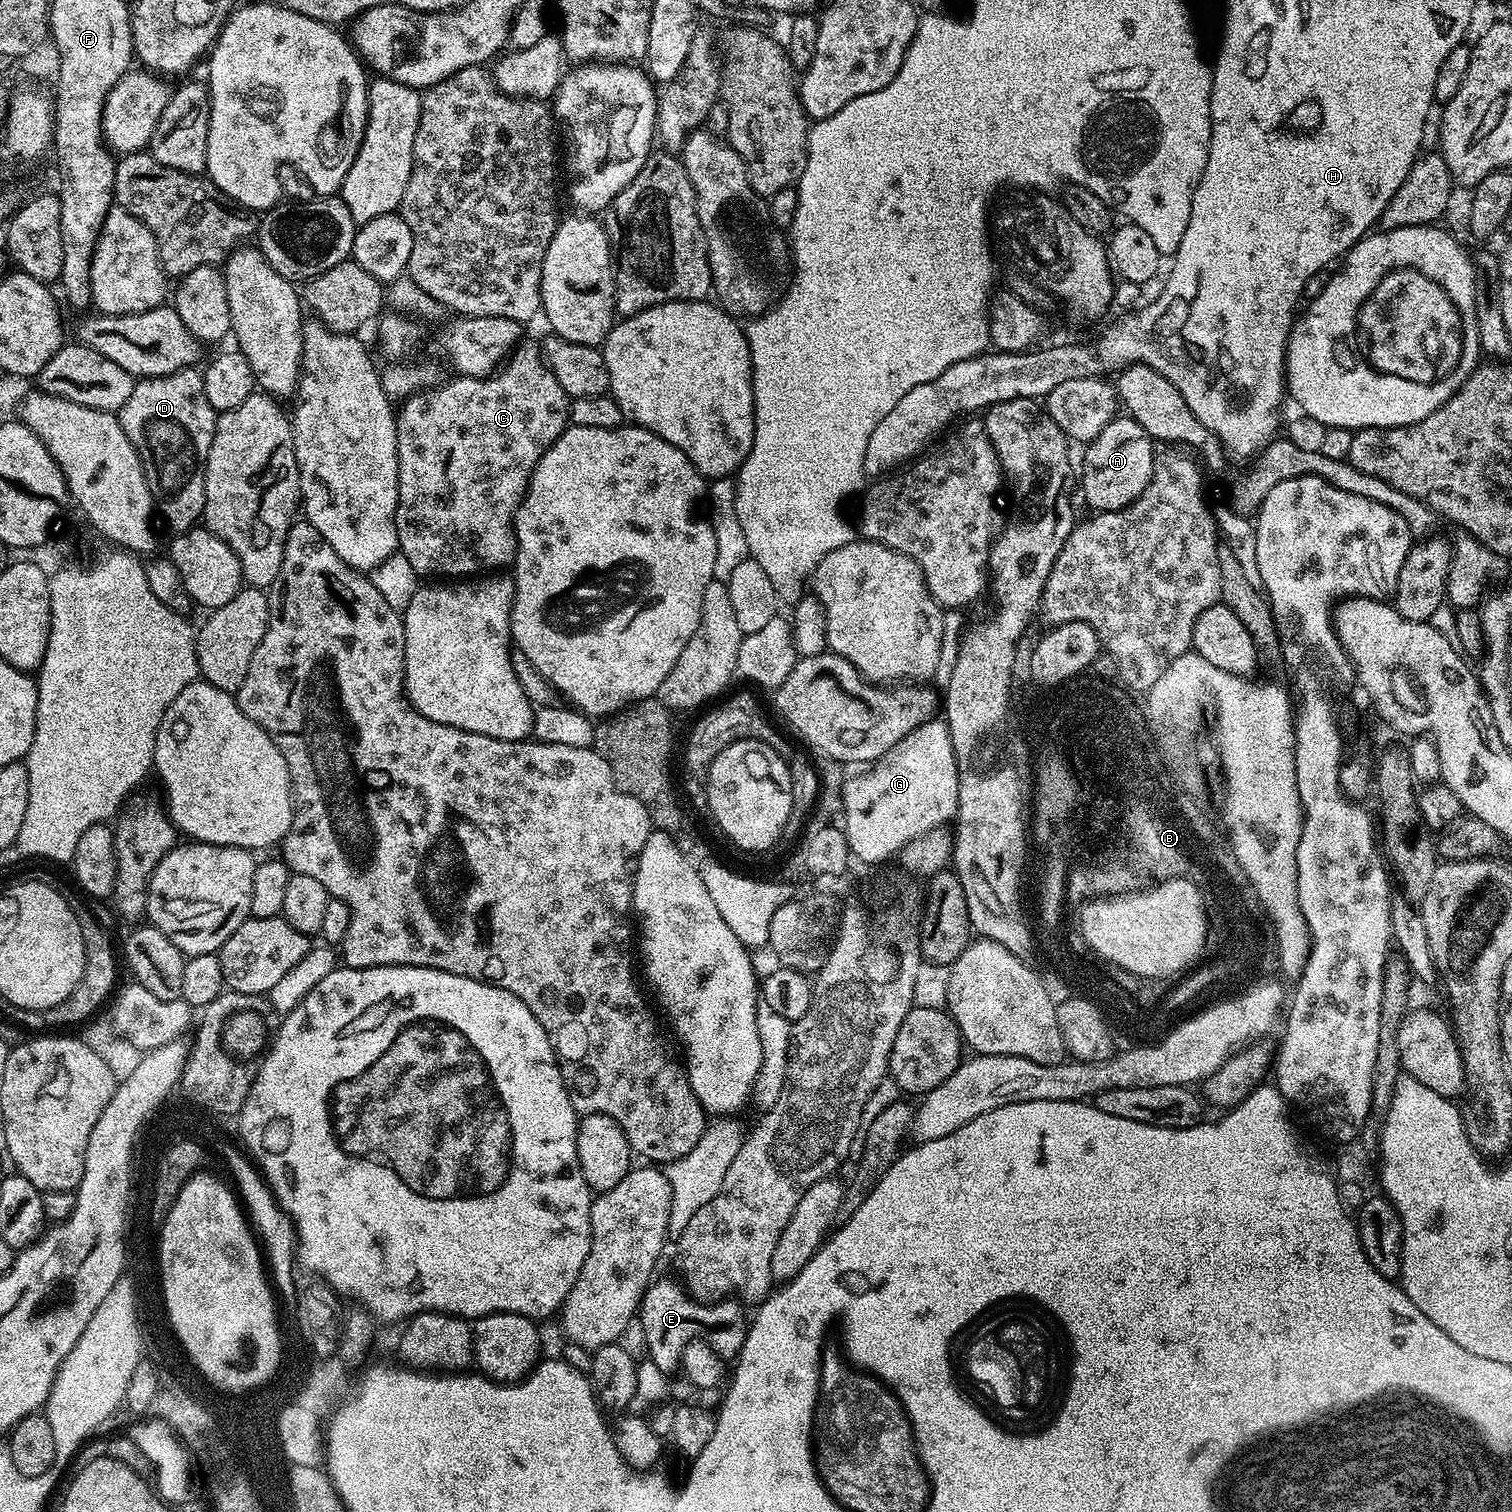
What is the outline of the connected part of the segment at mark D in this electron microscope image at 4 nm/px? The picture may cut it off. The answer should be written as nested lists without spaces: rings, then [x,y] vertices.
[[[193,366],[174,374],[141,379],[118,415],[126,438],[140,455],[159,519],[161,516],[176,532],[197,527],[204,514],[204,467],[214,442],[218,415],[210,406],[210,398],[206,398],[203,371]]]

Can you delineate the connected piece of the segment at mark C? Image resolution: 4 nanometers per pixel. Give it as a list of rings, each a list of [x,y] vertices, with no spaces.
[[[528,338],[521,339],[520,343],[516,345],[514,351],[509,355],[508,359],[496,369],[495,372],[490,376],[461,376],[457,375],[456,380],[448,380],[445,384],[437,386],[433,392],[424,392],[425,390],[417,391],[415,394],[407,397],[403,401],[404,404],[399,405],[398,411],[396,412],[396,433],[398,434],[398,506],[396,507],[396,542],[398,545],[399,555],[406,558],[406,562],[410,562],[410,566],[416,571],[417,577],[424,578],[424,576],[432,576],[428,578],[468,578],[473,574],[483,573],[485,570],[504,570],[504,568],[513,563],[516,559],[516,528],[512,525],[512,520],[516,516],[516,507],[522,502],[522,498],[526,494],[528,489],[528,483],[532,477],[532,472],[538,466],[538,462],[542,458],[542,454],[546,451],[550,445],[556,441],[563,433],[565,428],[569,427],[570,421],[568,418],[568,406],[570,398],[566,394],[566,390],[562,390],[562,386],[558,386],[558,378],[554,378],[554,374],[548,368],[548,365],[544,362],[542,355],[542,348],[539,343],[536,344]]]

